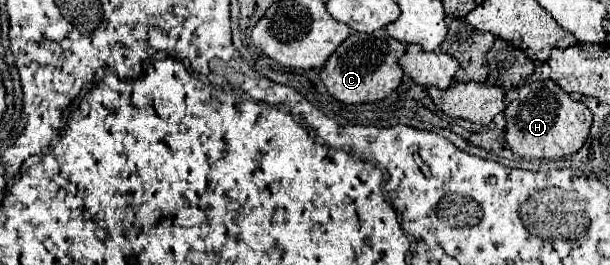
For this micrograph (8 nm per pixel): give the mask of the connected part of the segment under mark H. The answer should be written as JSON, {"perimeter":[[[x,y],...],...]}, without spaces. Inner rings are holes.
{"perimeter":[[[537,80],[521,86],[519,96],[503,112],[507,120],[505,140],[513,154],[523,158],[563,158],[575,154],[587,140],[591,112],[585,104],[575,102],[551,80]]]}

